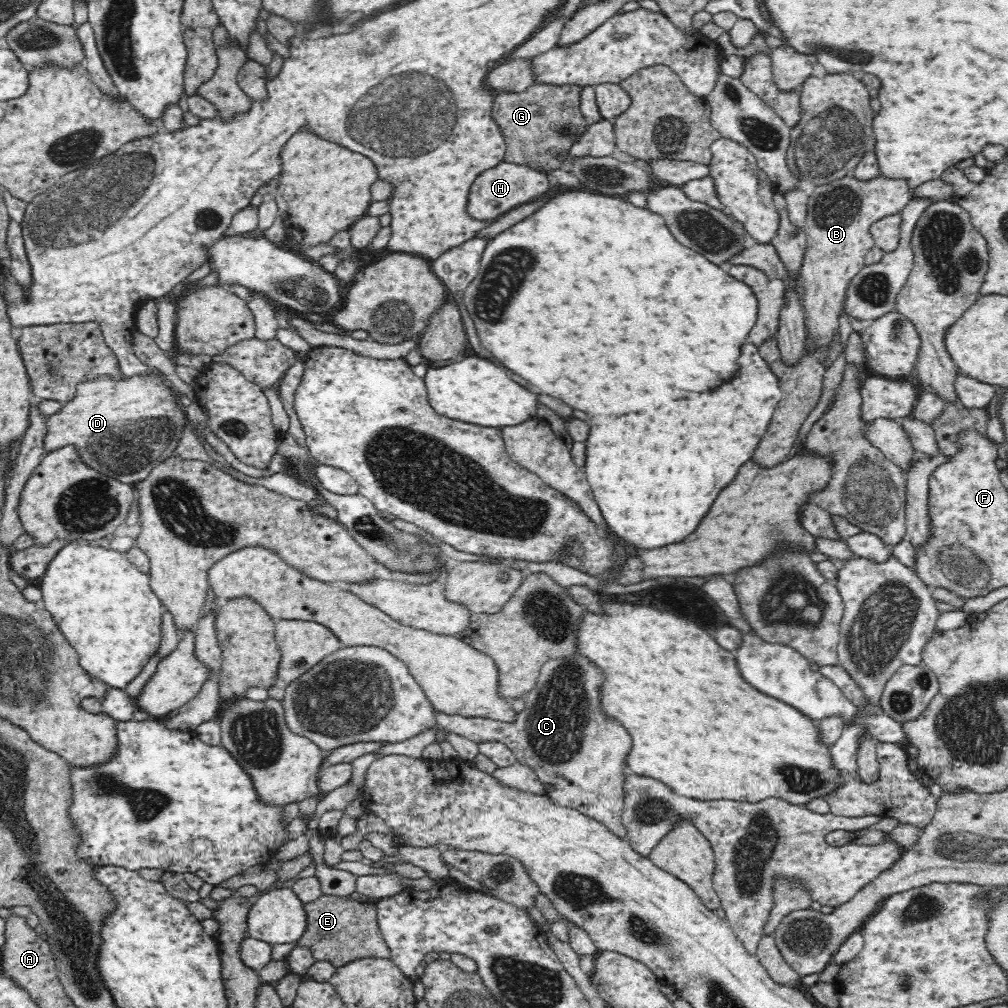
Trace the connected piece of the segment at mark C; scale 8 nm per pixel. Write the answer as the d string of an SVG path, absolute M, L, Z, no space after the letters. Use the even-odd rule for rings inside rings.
M576 655L568 659L548 660L541 668L534 687L524 696L525 707L516 715L512 722L502 722L484 717L466 717L462 715L449 715L436 710L438 726L450 733L459 734L474 742L496 740L506 744L512 750L515 758L530 765L538 778L544 783L545 794L557 805L576 809L578 812L600 821L612 834L626 839L627 830L621 818L624 808L623 782L625 774L622 773L625 760L630 752L631 738L624 728L614 724L614 720L606 720L600 712L598 704L598 686L602 684L598 678L598 672L586 664L586 660L580 660L582 656ZM570 662L582 662L578 664L574 674L574 668Z

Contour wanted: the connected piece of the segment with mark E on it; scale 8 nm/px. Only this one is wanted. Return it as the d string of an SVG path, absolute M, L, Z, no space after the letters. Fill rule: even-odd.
M354 891L348 896L322 895L304 904L305 933L295 942L310 950L316 961L328 961L336 969L359 959L391 959L391 950L377 925L375 903Z

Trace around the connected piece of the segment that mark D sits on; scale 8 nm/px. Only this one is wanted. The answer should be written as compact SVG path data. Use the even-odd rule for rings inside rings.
M156 372L152 376L125 377L120 382L100 376L79 383L72 400L63 403L58 412L46 416L43 449L48 453L72 445L79 459L101 475L131 486L136 481L144 480L153 468L175 452L180 442L182 424L189 422L179 404L178 394L173 388L162 385L161 376Z

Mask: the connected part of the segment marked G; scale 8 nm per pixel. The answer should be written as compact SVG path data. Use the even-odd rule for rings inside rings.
M534 84L522 92L502 92L502 94L495 95L492 118L498 124L501 134L505 138L507 148L504 160L510 164L528 165L533 169L540 170L540 172L560 169L561 164L555 156L568 154L570 147L588 128L579 105L580 91L581 87L577 84L560 86Z

